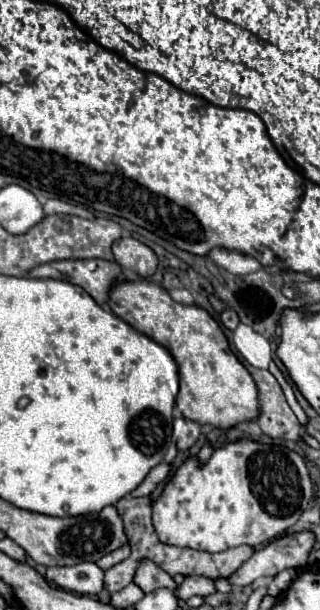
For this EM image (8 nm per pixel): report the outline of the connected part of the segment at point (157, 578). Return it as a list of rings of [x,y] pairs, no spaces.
[[[144,561],[144,565],[140,565],[140,569],[136,571],[136,577],[134,577],[134,583],[144,593],[150,593],[160,587],[166,587],[170,591],[178,591],[176,581],[168,573],[164,573],[158,565],[152,565],[152,561]]]

